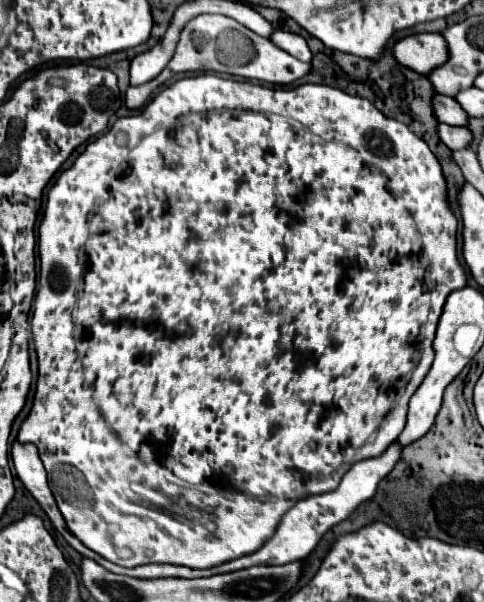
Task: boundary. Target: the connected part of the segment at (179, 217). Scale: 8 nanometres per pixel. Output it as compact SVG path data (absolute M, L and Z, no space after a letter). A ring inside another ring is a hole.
M204 73L195 77L178 79L176 83L166 87L162 93L158 93L138 115L120 117L110 127L110 131L106 135L88 143L84 153L74 161L74 165L70 169L62 171L62 175L50 187L44 215L42 215L42 221L38 227L40 283L38 283L38 293L36 293L36 301L34 301L34 317L30 321L32 345L38 355L38 381L36 381L32 411L20 427L18 441L20 443L34 443L38 447L40 461L44 463L44 469L48 473L48 483L50 483L52 495L56 499L56 505L58 505L70 533L74 533L88 549L92 549L100 557L104 557L120 567L138 567L138 565L148 565L148 563L170 563L170 565L184 565L184 567L192 567L192 569L208 569L208 567L220 565L224 561L232 561L236 557L254 553L276 531L282 515L286 513L286 509L294 507L296 501L300 501L302 497L308 497L308 495L334 491L338 487L340 479L344 477L344 473L352 467L352 463L362 461L362 459L370 459L370 457L380 457L402 433L402 429L406 425L408 399L414 395L414 391L418 389L418 385L422 383L424 375L428 373L428 369L434 361L432 339L436 333L438 317L442 313L442 305L446 301L444 297L448 297L456 289L466 287L466 273L464 273L464 269L458 261L458 253L456 253L456 229L458 229L458 221L446 205L446 181L442 175L442 167L440 167L438 159L432 155L432 151L428 149L428 145L420 137L416 137L404 123L382 115L368 99L352 97L336 87L308 83L308 85L298 85L298 87L290 87L290 89L270 89L270 87L256 85L256 83L247 80L223 79L213 73ZM118 139L126 139L126 143L120 145ZM442 271L446 273L446 295L442 293L442 281L440 281ZM128 457L132 457L130 459L130 467L132 467L130 469L130 497L136 497L140 505L134 501L120 499L118 491L116 491L116 487L126 487L126 483L118 481L116 469L126 469L124 459L128 463Z

